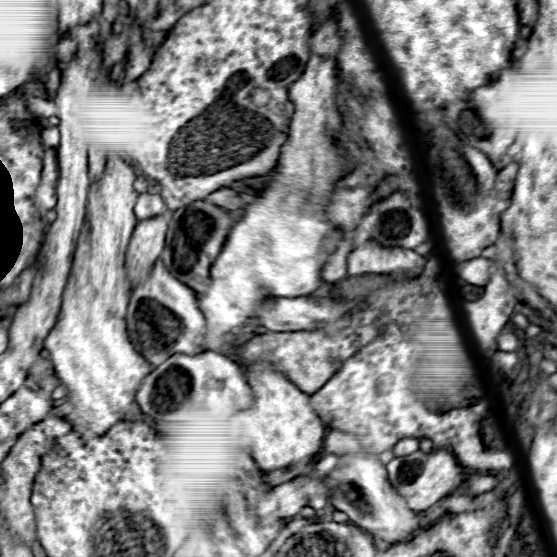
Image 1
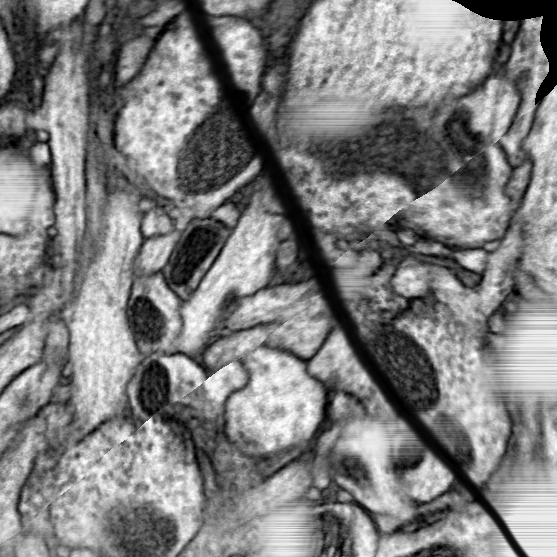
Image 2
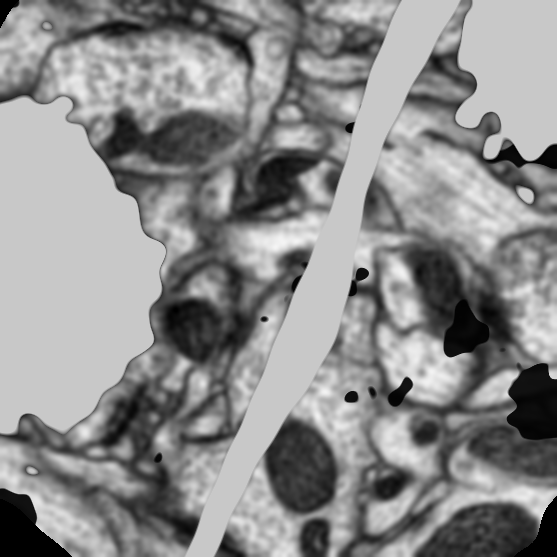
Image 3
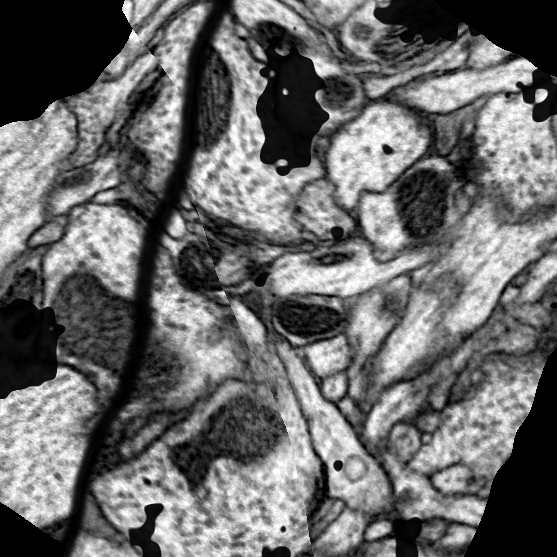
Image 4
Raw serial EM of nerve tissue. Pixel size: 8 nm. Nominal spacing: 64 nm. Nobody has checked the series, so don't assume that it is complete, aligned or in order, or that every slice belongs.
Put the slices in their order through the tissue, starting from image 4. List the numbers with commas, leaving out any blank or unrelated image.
4, 3, 2, 1

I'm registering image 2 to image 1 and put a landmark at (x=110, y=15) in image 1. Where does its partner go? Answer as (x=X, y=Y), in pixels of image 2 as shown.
(x=95, y=17)

